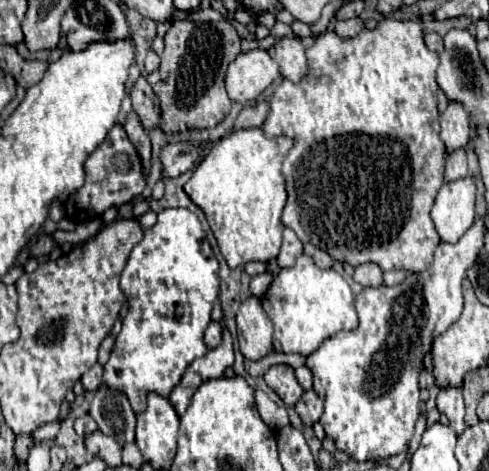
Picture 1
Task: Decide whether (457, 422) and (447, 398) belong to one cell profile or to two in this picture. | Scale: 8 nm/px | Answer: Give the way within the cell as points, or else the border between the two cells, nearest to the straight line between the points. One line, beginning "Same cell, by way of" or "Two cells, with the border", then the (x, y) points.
Same cell, by way of (454, 416)

